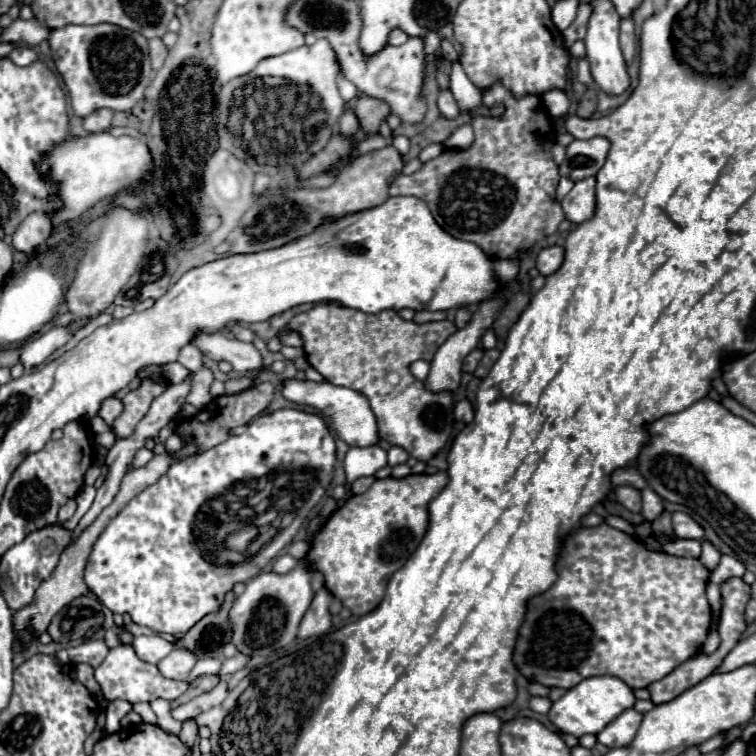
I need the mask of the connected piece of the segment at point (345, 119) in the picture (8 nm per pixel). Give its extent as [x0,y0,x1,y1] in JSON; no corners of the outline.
[338,107,360,135]

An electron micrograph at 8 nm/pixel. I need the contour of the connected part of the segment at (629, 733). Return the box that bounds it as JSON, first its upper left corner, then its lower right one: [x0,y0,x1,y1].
[596,707,642,747]

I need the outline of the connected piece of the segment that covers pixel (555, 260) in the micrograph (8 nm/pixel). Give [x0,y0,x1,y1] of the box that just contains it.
[536,245,564,277]

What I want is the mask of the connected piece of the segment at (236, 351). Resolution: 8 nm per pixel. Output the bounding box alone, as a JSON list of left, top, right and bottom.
[192,333,262,371]

